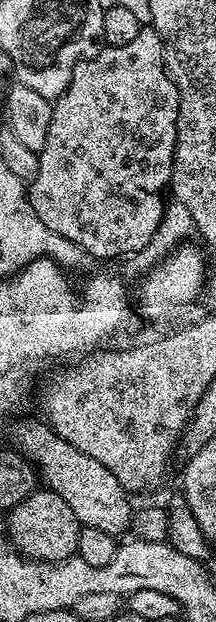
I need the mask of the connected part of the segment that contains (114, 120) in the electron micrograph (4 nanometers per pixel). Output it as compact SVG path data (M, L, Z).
M143 27L131 43L123 43L123 47L114 45L102 47L86 60L80 61L71 75L71 83L67 91L53 102L51 127L47 131L47 143L39 154L39 171L36 179L28 186L27 199L33 208L33 215L38 217L55 235L63 235L63 239L71 239L90 258L93 257L125 257L128 253L140 254L151 243L161 218L165 216L167 200L161 192L170 188L173 179L173 156L177 142L176 128L171 127L171 82L169 72L165 69L165 52L159 35L152 27Z

